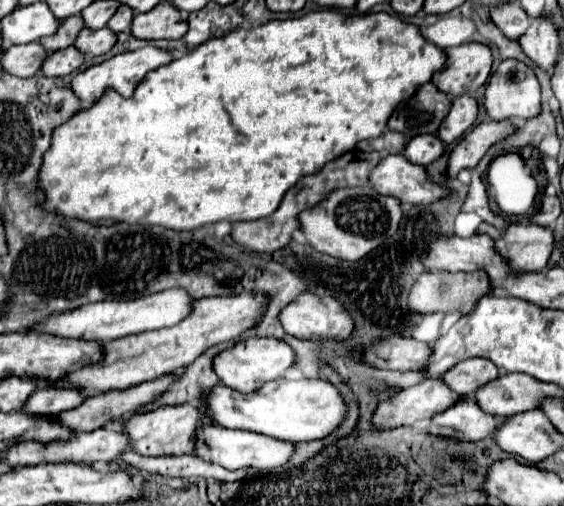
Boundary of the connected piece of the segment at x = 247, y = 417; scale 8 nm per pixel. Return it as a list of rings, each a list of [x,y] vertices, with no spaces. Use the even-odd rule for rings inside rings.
[[[280,379],[274,383],[266,383],[264,387],[248,395],[220,385],[202,401],[208,407],[212,423],[220,423],[228,429],[246,429],[270,435],[292,443],[328,437],[342,425],[348,413],[348,405],[344,403],[338,387],[322,379]]]

